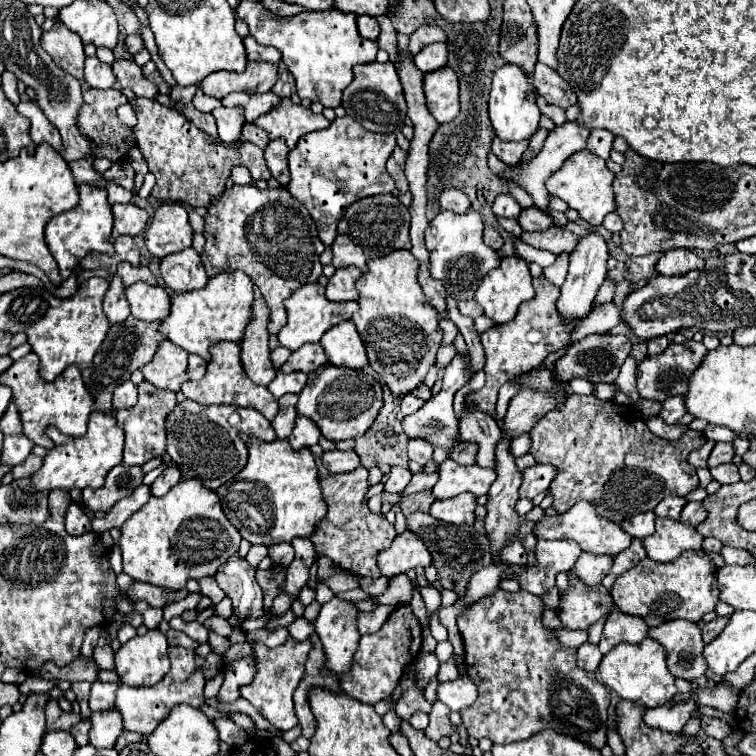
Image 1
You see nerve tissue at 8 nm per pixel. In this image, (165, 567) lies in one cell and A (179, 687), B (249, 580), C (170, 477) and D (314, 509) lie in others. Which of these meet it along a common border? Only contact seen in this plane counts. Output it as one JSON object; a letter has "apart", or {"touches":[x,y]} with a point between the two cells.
{"A":"apart","B":{"touches":[224,563]},"C":{"touches":[167,491]},"D":{"touches":[226,516]}}

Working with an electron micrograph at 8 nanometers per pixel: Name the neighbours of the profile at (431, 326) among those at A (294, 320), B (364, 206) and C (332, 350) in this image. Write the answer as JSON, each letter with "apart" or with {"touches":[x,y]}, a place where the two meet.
{"A":{"touches":[356,310]},"B":{"touches":[383,255]},"C":{"touches":[361,340]}}

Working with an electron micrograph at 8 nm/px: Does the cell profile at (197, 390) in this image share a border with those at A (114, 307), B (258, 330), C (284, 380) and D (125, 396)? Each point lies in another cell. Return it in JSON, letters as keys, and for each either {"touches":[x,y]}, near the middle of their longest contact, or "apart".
{"A":"apart","B":{"touches":[246,372]},"C":{"touches":[271,393]},"D":"apart"}

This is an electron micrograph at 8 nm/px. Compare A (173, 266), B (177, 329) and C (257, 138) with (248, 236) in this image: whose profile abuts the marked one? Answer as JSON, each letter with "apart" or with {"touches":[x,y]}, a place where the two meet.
{"A":{"touches":[203,266]},"B":{"touches":[233,271]},"C":"apart"}

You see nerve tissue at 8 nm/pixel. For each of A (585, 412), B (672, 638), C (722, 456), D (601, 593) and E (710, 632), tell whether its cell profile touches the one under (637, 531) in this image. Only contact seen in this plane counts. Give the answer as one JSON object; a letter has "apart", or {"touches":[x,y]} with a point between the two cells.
{"A":{"touches":[636,515]},"B":"apart","C":"apart","D":"apart","E":"apart"}

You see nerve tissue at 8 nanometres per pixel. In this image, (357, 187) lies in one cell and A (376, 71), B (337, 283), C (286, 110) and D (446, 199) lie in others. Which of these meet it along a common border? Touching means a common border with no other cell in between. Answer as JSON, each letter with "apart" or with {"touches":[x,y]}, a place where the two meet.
{"A":{"touches":[366,128]},"B":"apart","C":{"touches":[309,133]},"D":"apart"}

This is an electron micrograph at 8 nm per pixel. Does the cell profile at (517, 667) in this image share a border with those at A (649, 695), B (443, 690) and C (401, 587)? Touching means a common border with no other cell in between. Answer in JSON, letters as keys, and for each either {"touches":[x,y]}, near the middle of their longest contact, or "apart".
{"A":{"touches":[603,684]},"B":{"touches":[475,686]},"C":"apart"}

